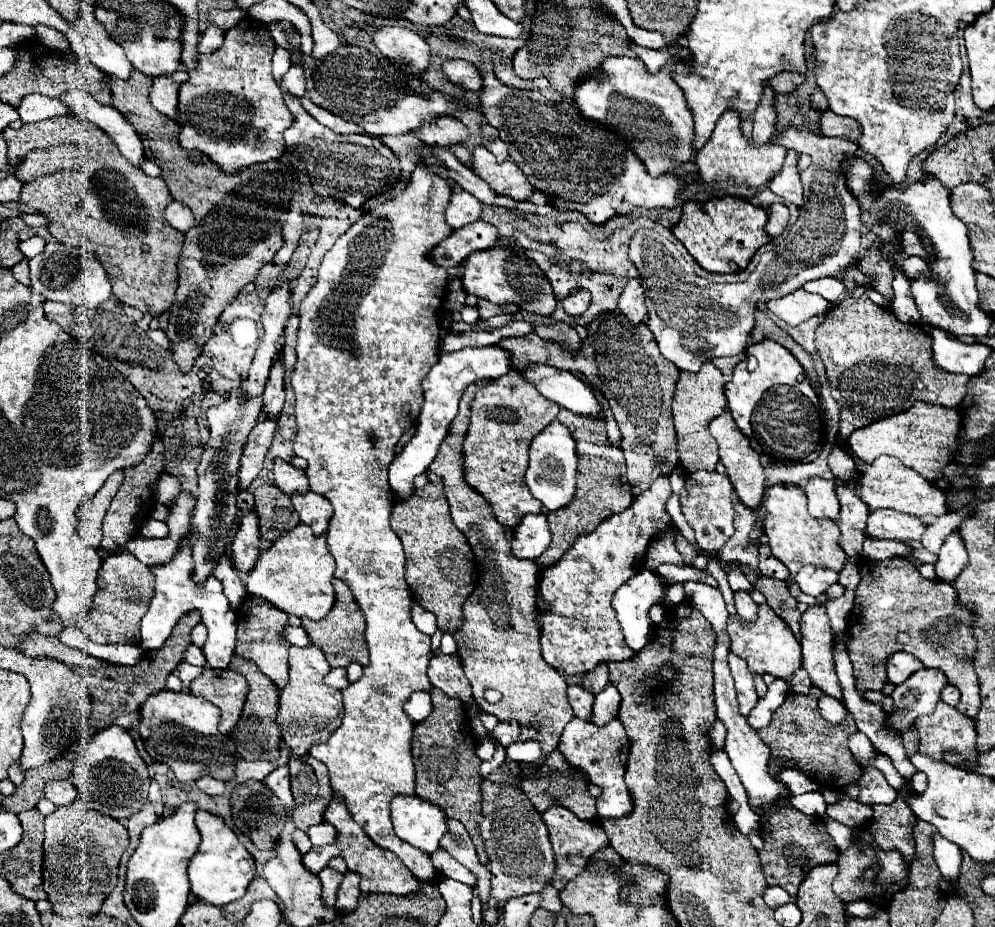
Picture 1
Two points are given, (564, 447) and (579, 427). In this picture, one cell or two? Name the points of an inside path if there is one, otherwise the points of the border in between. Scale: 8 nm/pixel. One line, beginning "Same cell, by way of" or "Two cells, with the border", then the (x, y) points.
Two cells, with the border (545, 511), (560, 510), (562, 507), (568, 506), (576, 492), (575, 476), (578, 466), (576, 442), (570, 430), (557, 419)

